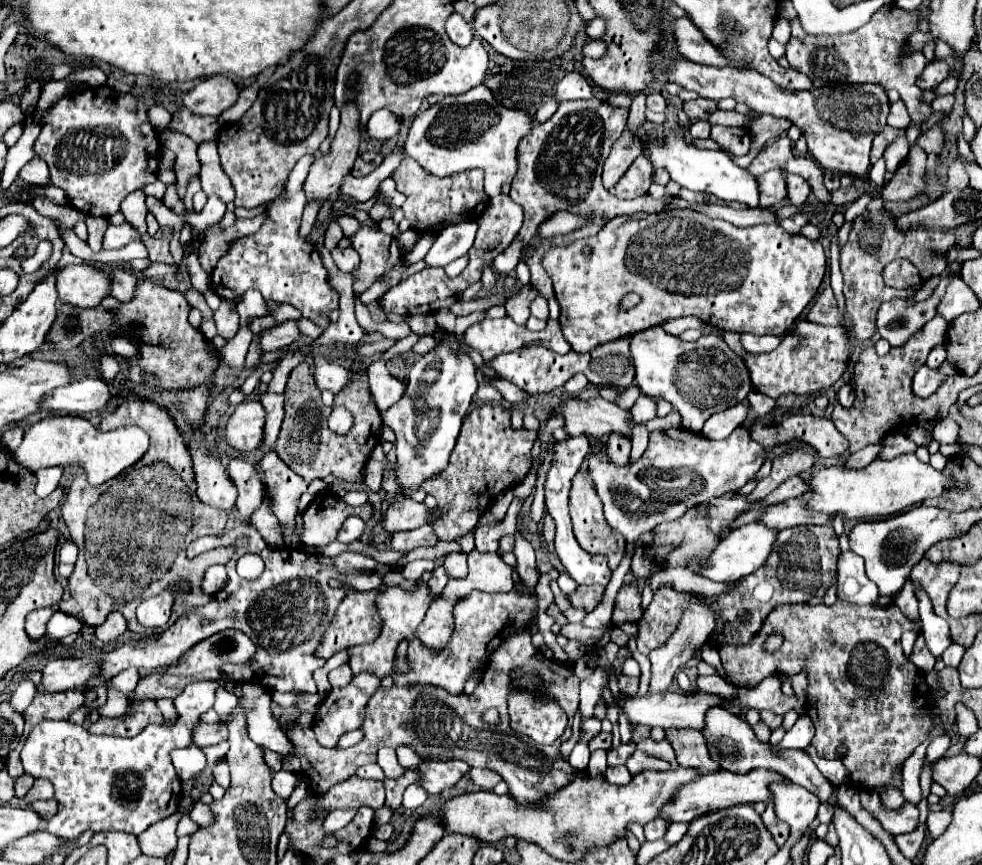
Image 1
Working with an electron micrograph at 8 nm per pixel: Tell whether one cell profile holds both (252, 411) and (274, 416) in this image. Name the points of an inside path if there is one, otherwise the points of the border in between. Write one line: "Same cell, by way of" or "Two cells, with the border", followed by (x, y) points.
Two cells, with the border (258, 397), (265, 411), (263, 441), (261, 442), (260, 449)

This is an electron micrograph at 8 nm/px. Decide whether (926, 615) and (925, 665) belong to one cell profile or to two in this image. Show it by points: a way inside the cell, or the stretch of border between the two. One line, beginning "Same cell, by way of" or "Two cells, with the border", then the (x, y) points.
Two cells, with the border (921, 634), (922, 637), (924, 637), (925, 639), (925, 644), (927, 648), (932, 653), (933, 657), (937, 659)

